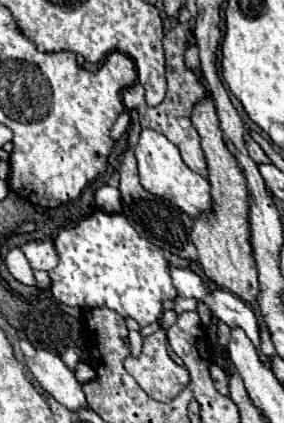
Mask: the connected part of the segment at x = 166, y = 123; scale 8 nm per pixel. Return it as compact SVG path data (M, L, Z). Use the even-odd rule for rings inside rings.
M180 22L174 30L170 30L164 36L168 90L166 90L166 98L162 100L162 104L158 108L128 108L128 110L136 110L142 128L152 128L152 130L164 134L172 144L176 144L180 148L180 154L182 154L184 162L194 172L200 172L202 176L206 176L206 160L204 160L204 154L202 154L202 148L200 148L198 132L192 128L190 112L192 112L192 106L208 92L208 88L204 84L200 84L198 78L196 78L196 74L188 72L186 66L184 66L184 50L186 50L188 34L190 32L192 32L192 22Z

